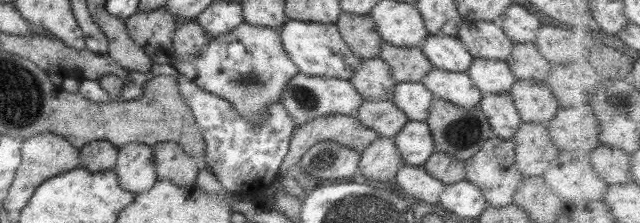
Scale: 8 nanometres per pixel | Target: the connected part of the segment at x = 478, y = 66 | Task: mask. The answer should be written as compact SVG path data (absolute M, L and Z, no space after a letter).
M473 58L465 72L484 95L508 93L516 81L506 62L500 60Z

